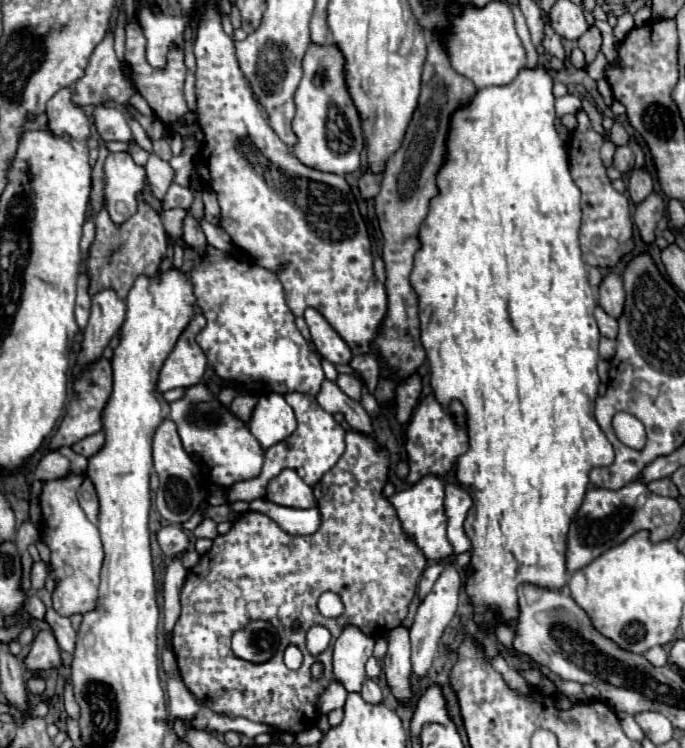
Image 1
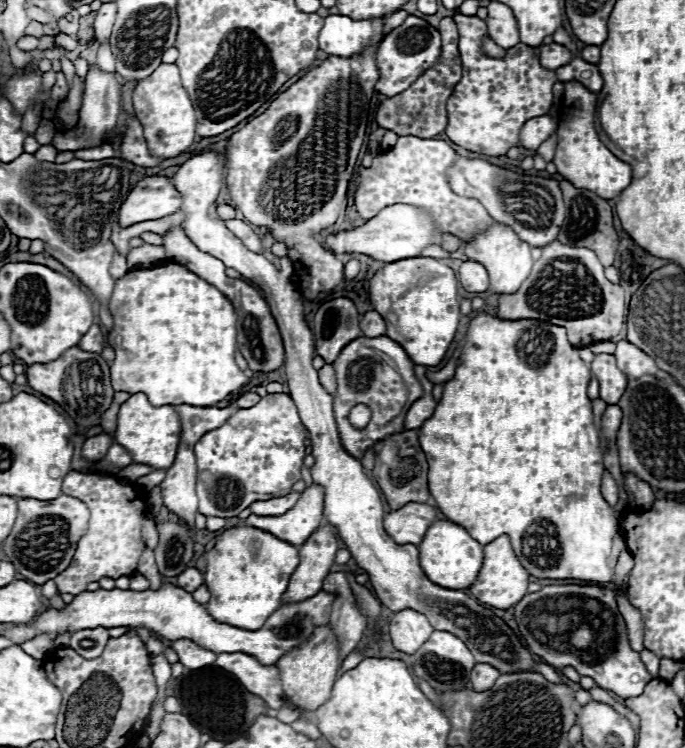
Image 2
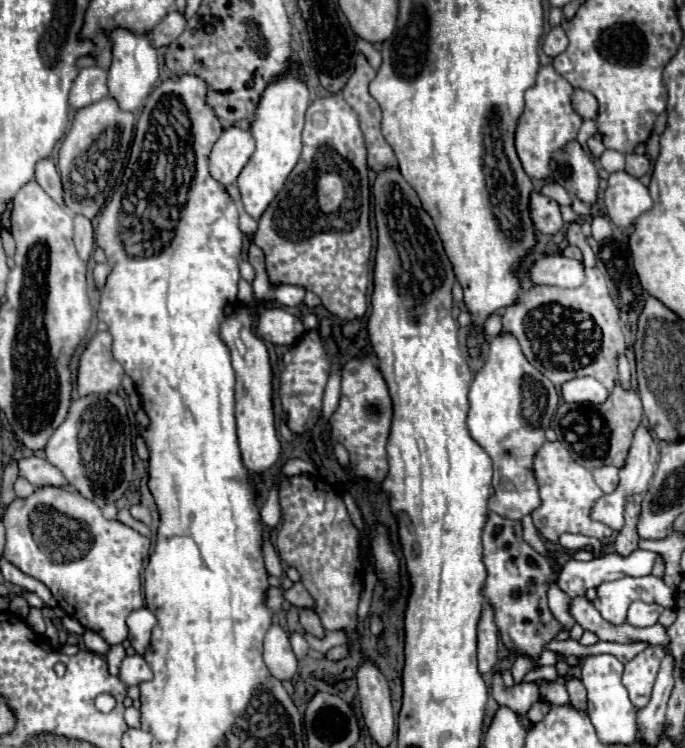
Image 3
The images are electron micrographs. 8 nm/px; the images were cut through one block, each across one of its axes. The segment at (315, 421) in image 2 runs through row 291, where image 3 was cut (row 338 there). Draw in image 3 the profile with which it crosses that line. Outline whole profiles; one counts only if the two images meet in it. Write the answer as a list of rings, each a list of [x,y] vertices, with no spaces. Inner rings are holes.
[[[266,308],[256,320],[256,334],[270,344],[294,344],[304,334],[304,326],[282,308]]]

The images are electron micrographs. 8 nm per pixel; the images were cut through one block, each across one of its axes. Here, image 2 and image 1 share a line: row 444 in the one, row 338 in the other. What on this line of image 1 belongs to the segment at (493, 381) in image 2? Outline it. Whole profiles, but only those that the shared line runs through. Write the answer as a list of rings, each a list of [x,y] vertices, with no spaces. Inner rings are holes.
[[[538,66],[536,70],[524,68],[518,78],[508,86],[490,86],[478,90],[472,104],[454,112],[448,132],[448,158],[438,172],[440,194],[430,202],[430,214],[420,226],[422,248],[414,256],[414,270],[410,282],[420,300],[420,330],[422,344],[430,362],[430,386],[442,408],[448,408],[452,400],[458,400],[466,410],[468,428],[468,452],[456,460],[456,480],[470,494],[472,508],[464,520],[464,532],[472,542],[470,572],[466,574],[466,594],[474,608],[474,622],[482,628],[494,628],[498,622],[516,626],[520,608],[516,588],[520,584],[536,584],[540,588],[562,588],[568,580],[566,574],[566,534],[578,508],[582,506],[588,472],[592,468],[610,466],[614,462],[614,450],[602,428],[594,418],[594,400],[598,396],[598,324],[594,320],[597,287],[588,282],[588,270],[580,256],[578,230],[580,230],[580,190],[570,178],[568,156],[564,142],[554,130],[554,96],[552,78]]]

